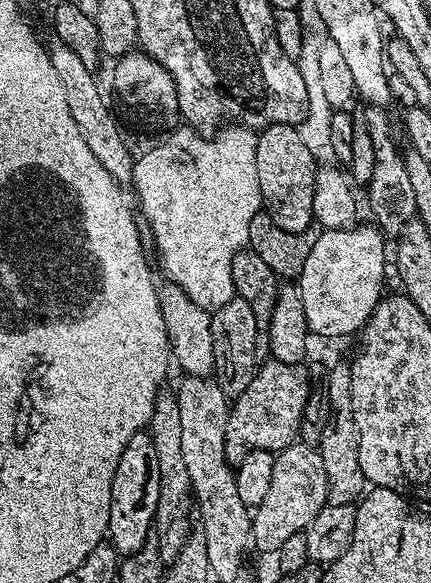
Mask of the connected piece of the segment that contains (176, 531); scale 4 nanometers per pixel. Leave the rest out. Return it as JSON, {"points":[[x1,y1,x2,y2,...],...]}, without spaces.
{"points":[[158,393,147,432,153,438,155,453,159,455,159,504,155,519,155,534,161,540,161,555,168,564,181,551,189,539,189,513,194,513,195,500,193,485,187,476,187,464,183,464,183,444,181,443,181,421,176,393]]}

